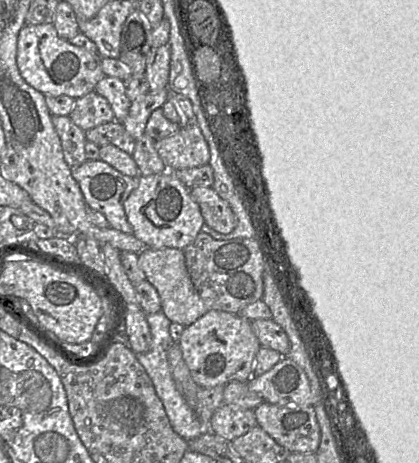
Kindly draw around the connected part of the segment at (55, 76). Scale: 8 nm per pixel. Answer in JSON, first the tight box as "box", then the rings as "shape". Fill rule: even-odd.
{"box":[16,23,105,99],"shape":[[[52,23],[24,25],[18,34],[16,63],[20,75],[30,86],[45,96],[67,95],[77,99],[94,91],[97,82],[105,76],[101,68],[101,59],[99,54],[90,53],[60,38]]]}

